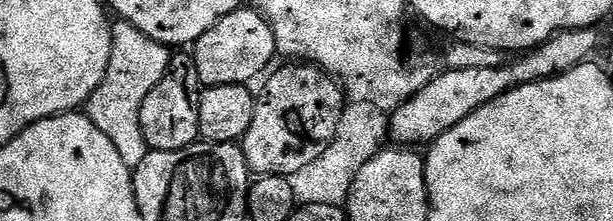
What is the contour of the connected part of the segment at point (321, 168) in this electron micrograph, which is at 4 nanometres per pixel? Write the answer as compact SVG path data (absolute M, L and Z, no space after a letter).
M351 101L344 109L344 116L338 126L338 134L334 142L330 142L326 154L314 158L314 162L302 166L298 174L291 176L297 205L347 205L348 195L354 186L354 178L358 178L358 170L362 170L362 166L366 166L366 162L370 162L370 158L374 158L376 153L385 147L389 136L389 113L378 110L378 106L370 106L370 102Z

